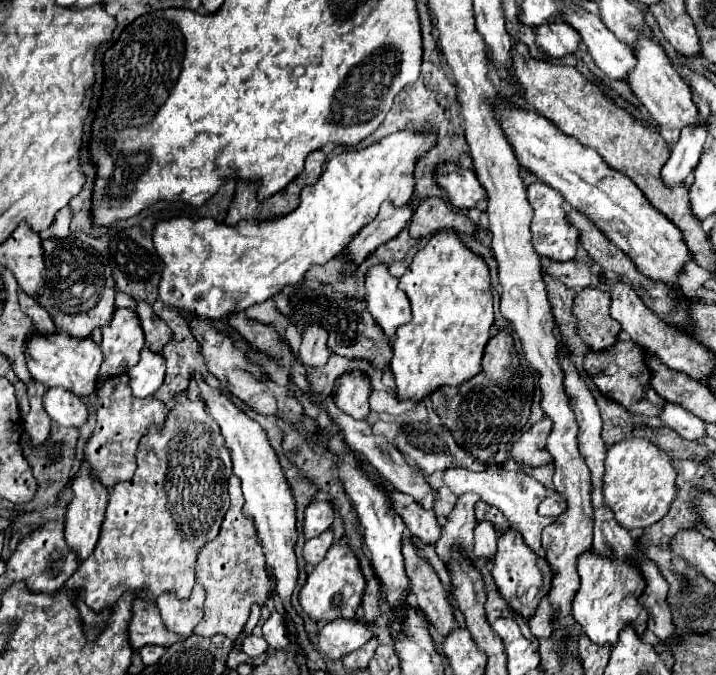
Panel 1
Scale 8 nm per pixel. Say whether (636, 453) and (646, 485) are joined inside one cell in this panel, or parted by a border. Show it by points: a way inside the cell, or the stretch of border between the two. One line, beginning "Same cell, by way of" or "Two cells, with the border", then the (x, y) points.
Same cell, by way of (638, 469)

